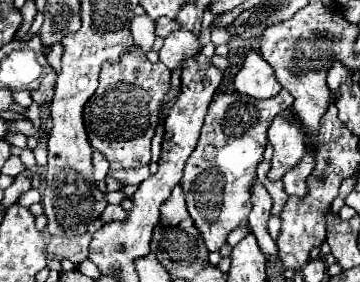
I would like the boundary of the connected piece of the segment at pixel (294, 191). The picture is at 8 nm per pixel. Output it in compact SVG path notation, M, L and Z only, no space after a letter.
M307 149L305 157L303 157L301 163L297 165L297 169L291 169L291 171L283 177L285 193L287 193L289 197L305 197L305 193L307 193L305 179L309 177L311 169L313 169L313 149Z

